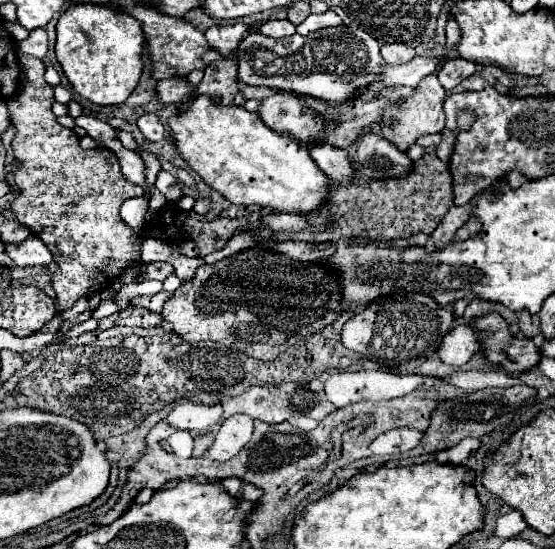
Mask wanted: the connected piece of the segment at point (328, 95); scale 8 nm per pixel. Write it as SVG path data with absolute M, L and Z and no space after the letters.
M327 27L313 35L291 35L273 39L263 33L249 33L241 39L235 57L239 61L239 81L247 85L265 85L273 89L287 89L299 95L309 95L323 101L347 101L361 95L371 83L383 83L385 87L417 87L421 79L433 73L443 55L439 57L413 57L405 65L387 65L379 55L379 43L363 29Z

